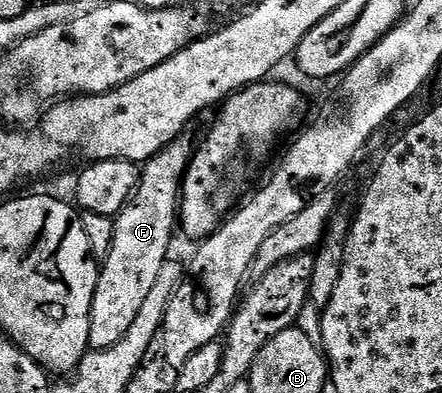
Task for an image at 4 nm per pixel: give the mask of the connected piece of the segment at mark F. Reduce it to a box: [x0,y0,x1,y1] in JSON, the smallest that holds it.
[88,134,194,350]

